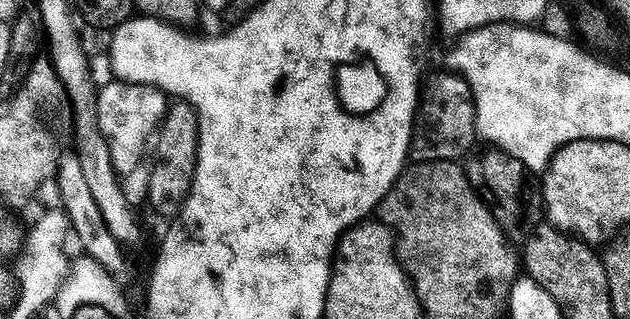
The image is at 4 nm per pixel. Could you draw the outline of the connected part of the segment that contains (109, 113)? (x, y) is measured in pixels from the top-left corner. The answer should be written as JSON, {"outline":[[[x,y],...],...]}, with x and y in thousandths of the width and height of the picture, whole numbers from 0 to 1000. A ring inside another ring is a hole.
{"outline":[[[179,257],[157,279],[156,382],[160,414],[171,439],[179,520],[192,555],[200,555],[213,520],[235,486],[235,448],[249,423],[262,364],[257,345],[270,342],[270,313],[248,273],[225,263]]]}

